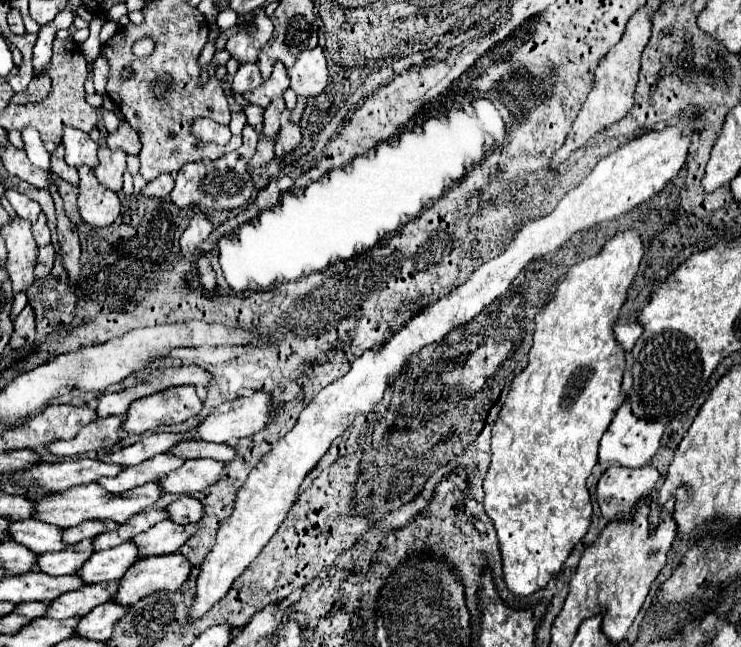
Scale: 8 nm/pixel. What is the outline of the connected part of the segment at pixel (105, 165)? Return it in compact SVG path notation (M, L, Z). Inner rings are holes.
M99 146L99 164L93 170L93 174L97 176L97 180L107 186L113 192L119 192L123 188L123 172L127 168L125 160L127 154L123 150L113 150L109 146Z

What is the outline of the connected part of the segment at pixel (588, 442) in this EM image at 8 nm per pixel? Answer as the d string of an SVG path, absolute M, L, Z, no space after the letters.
M627 230L615 234L597 256L585 258L569 268L565 278L549 294L547 304L535 316L529 364L511 382L507 400L499 412L499 422L493 426L491 464L483 480L483 506L497 532L505 586L517 596L529 596L545 588L561 572L573 546L587 534L591 498L585 482L597 464L599 440L611 424L615 410L625 400L621 396L625 350L613 338L613 324L627 298L627 288L639 270L641 258L643 242L635 230Z

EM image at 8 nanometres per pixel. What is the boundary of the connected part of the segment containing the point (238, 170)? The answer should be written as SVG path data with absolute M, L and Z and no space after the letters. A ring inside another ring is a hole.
M245 124L243 128L243 146L237 148L231 154L221 156L219 160L201 160L201 162L189 162L185 164L177 176L175 176L175 186L171 190L171 200L175 206L185 208L189 204L195 204L203 210L233 210L249 204L255 196L255 186L251 182L251 176L247 172L247 164L251 156L255 154L259 134L253 130L253 126Z

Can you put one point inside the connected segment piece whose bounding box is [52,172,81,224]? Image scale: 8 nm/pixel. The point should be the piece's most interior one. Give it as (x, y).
(69, 194)

